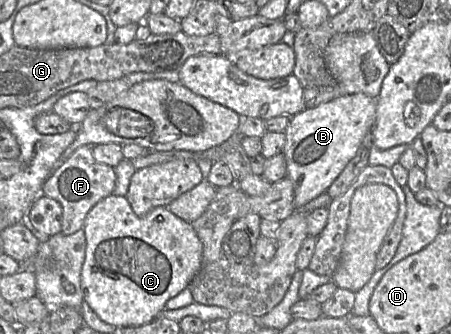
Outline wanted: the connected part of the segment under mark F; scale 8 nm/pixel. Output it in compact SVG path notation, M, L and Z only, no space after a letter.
M84 145L76 149L70 157L45 180L40 195L57 200L62 206L63 235L71 235L83 229L85 218L90 209L100 200L113 194L116 185L114 168L97 162L92 153L92 146Z

